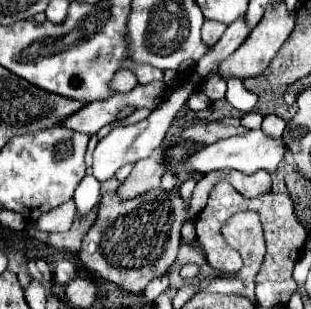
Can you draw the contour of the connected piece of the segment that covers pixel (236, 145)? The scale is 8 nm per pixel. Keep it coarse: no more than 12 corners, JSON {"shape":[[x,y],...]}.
{"shape":[[260,129],[204,145],[186,159],[196,175],[272,173],[284,141]]}

